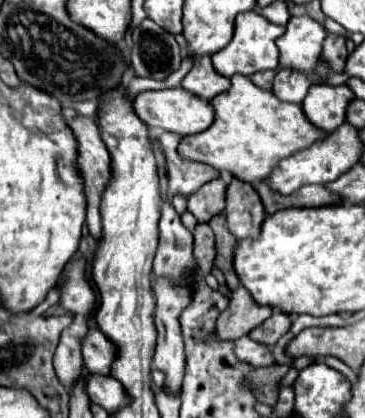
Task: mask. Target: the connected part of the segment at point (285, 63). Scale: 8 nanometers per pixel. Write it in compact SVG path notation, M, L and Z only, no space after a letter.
M291 16L285 34L277 38L279 68L307 74L307 78L315 85L326 85L327 82L320 82L315 74L323 50L323 40L325 28L319 22L315 22L309 16Z

